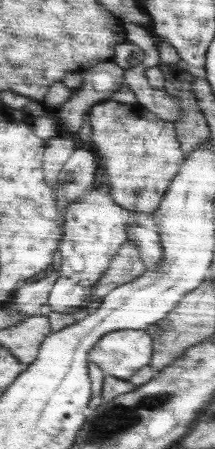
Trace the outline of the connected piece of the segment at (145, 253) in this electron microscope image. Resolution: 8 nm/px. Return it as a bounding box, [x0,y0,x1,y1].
[125,221,164,269]

